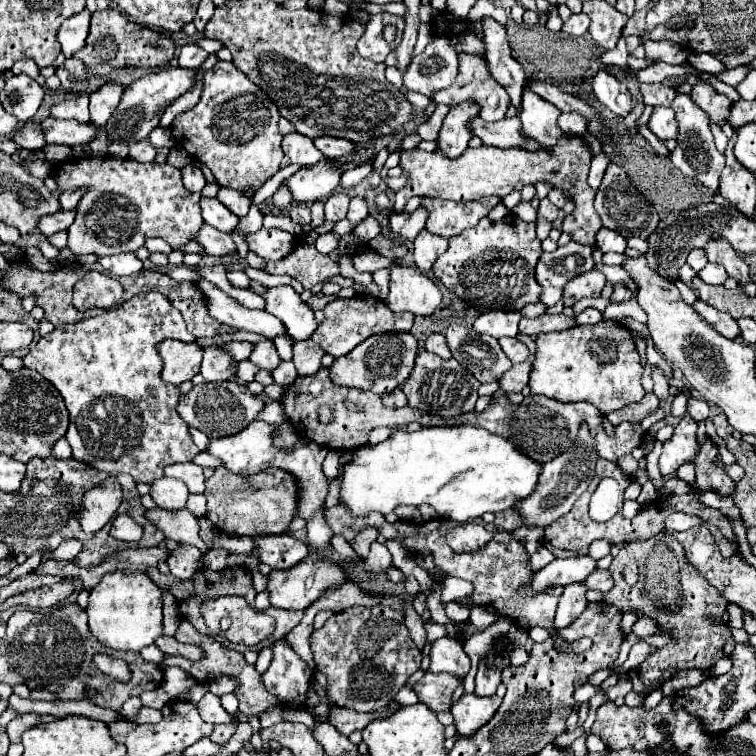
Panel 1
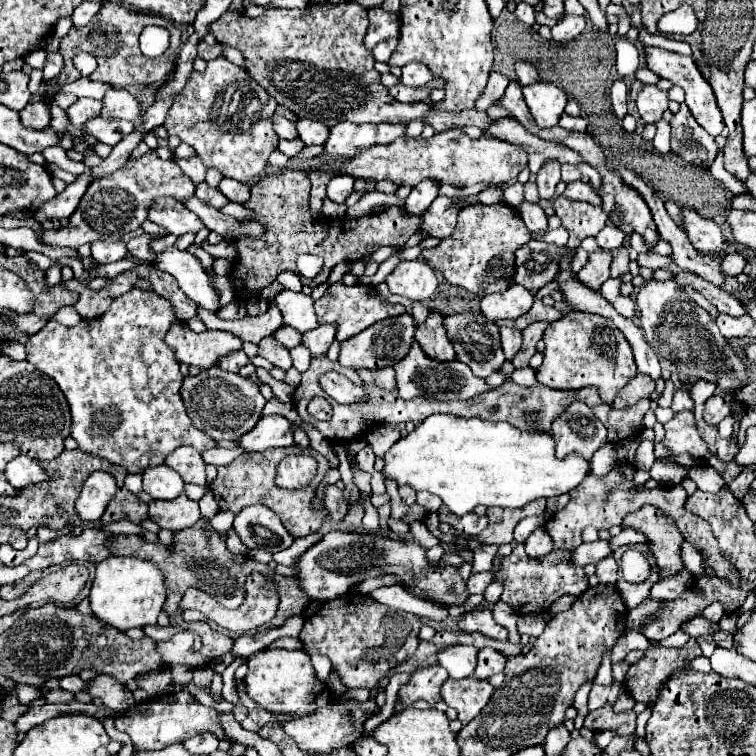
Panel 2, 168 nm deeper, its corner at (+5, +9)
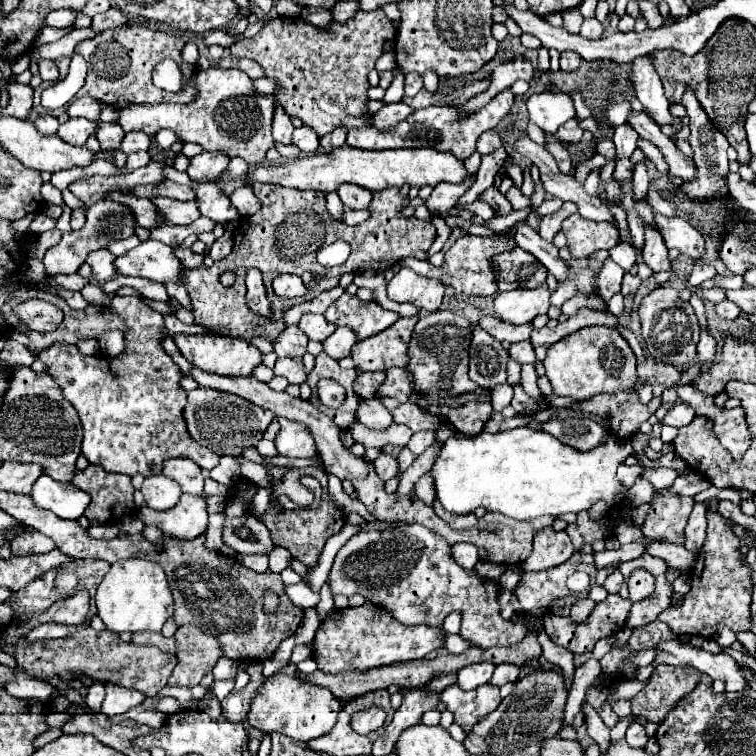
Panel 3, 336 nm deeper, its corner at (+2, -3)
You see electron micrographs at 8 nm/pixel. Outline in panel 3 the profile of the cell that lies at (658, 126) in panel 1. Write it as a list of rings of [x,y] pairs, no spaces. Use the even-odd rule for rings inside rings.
[[[639,56],[639,60],[633,60],[631,70],[627,74],[627,80],[633,84],[637,98],[641,100],[645,112],[657,124],[681,122],[681,118],[675,118],[669,112],[669,100],[663,94],[663,86],[661,86],[661,80],[653,68],[651,56]]]

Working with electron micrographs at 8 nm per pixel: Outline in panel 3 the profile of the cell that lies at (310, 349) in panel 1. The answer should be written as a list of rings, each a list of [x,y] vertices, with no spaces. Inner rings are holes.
[[[337,328],[325,342],[323,342],[323,346],[325,346],[325,352],[331,356],[331,358],[335,358],[335,360],[341,360],[341,358],[345,358],[345,356],[351,356],[351,348],[353,348],[353,344],[357,342],[357,336],[355,336],[355,332],[351,332],[351,328]]]

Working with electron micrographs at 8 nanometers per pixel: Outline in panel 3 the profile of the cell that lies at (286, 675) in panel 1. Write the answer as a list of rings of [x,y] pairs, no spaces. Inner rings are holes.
[[[287,664],[283,672],[267,678],[267,684],[253,700],[247,722],[263,732],[283,732],[293,740],[307,742],[327,734],[335,726],[339,710],[339,698],[335,698],[327,688],[299,682],[299,670],[295,664]]]

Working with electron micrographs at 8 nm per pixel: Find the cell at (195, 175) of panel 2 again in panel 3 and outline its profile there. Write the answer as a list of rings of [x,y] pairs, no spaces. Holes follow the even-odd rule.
[[[203,152],[195,158],[191,158],[191,164],[187,168],[187,174],[193,182],[207,182],[219,176],[229,164],[229,158],[219,152]]]

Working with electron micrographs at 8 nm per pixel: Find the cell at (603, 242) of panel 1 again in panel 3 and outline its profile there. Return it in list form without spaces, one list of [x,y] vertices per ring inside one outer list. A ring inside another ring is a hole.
[[[617,244],[611,252],[611,258],[613,262],[617,262],[621,268],[625,268],[625,272],[635,264],[635,248],[633,246],[627,246],[627,244]]]

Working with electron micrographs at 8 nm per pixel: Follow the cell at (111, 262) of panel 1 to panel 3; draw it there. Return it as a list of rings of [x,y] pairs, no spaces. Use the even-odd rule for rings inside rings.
[[[95,250],[91,252],[91,256],[87,256],[87,264],[93,268],[93,278],[97,282],[107,282],[117,276],[113,260],[115,256],[109,250]]]

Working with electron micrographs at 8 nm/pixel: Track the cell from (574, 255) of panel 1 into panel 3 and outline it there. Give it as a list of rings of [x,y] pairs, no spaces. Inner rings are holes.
[[[513,248],[495,256],[495,282],[499,292],[513,288],[537,288],[547,278],[543,264],[523,248]]]

